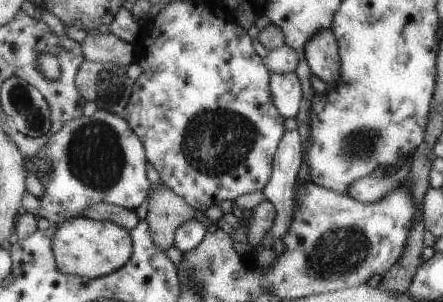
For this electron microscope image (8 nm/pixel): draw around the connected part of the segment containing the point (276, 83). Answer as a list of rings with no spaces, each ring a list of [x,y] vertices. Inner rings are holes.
[[[294,72],[288,74],[271,74],[269,89],[273,105],[284,119],[294,119],[301,99],[300,84]]]

